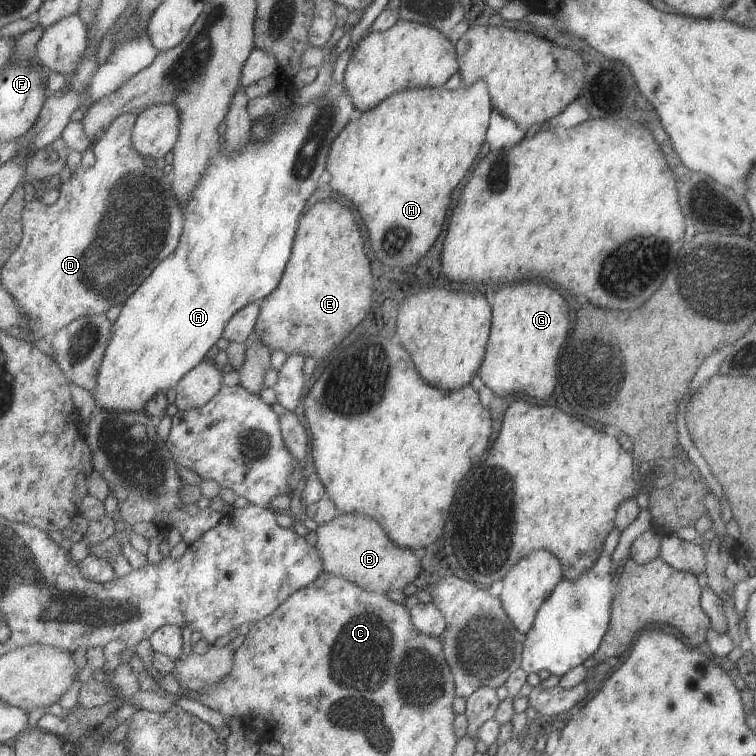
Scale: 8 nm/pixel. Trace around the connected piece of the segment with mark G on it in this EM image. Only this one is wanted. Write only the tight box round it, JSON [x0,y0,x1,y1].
[478,280,569,400]

